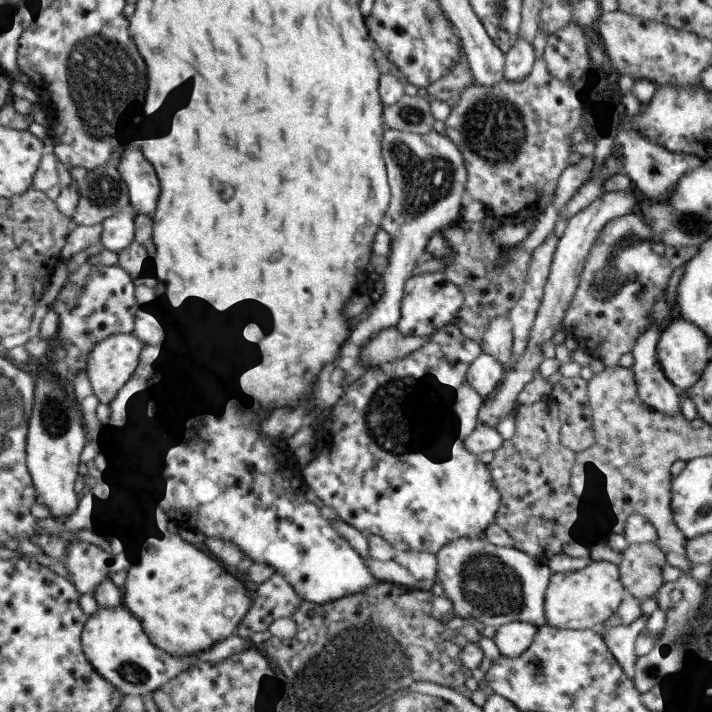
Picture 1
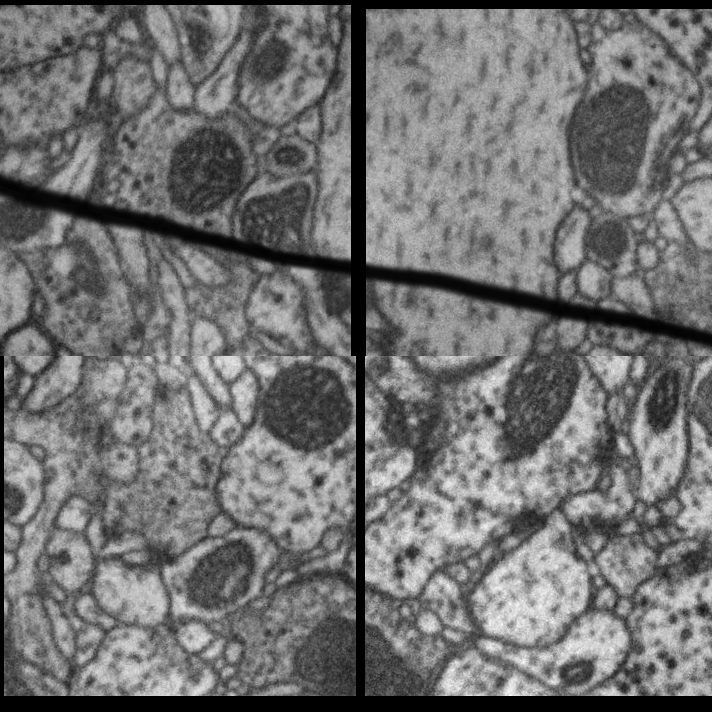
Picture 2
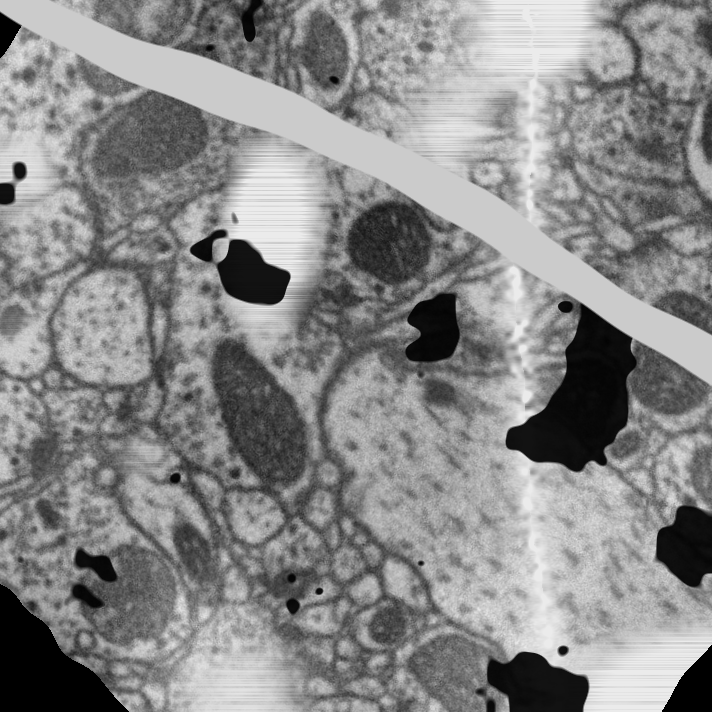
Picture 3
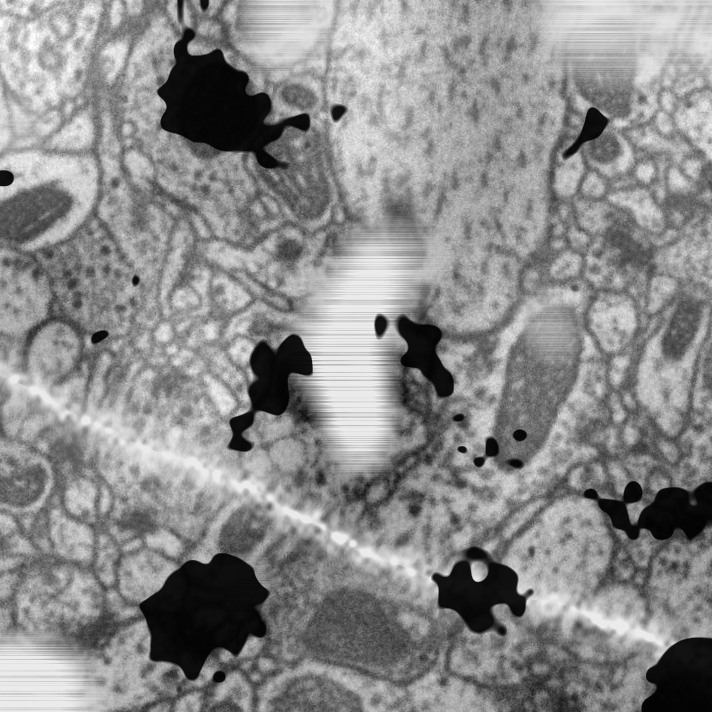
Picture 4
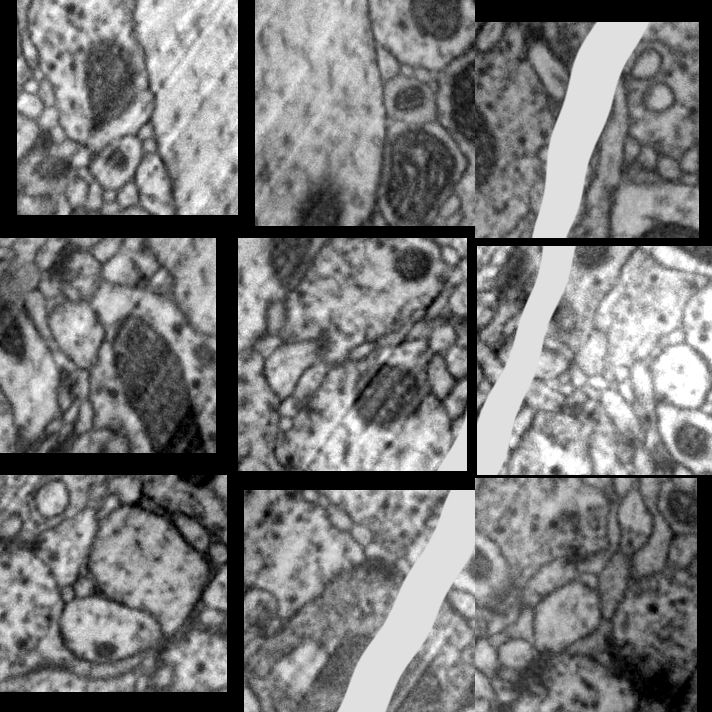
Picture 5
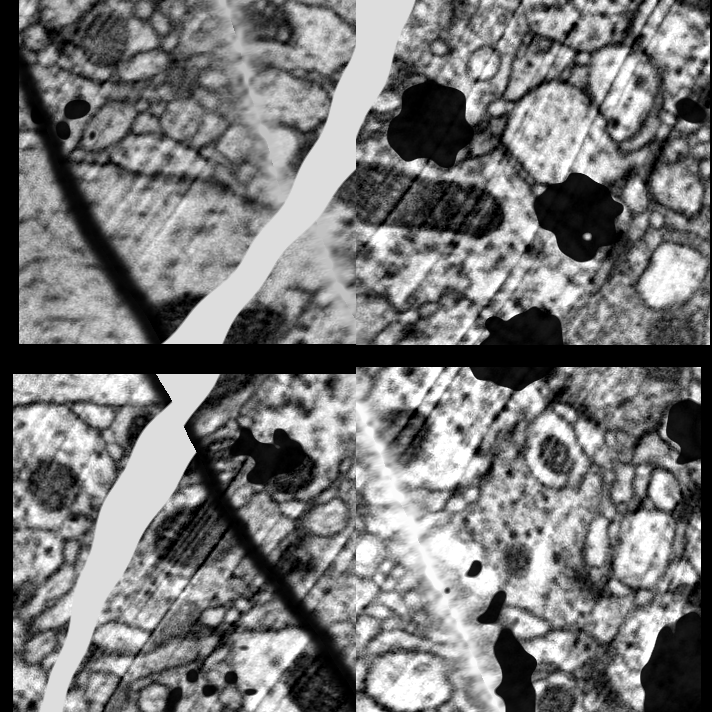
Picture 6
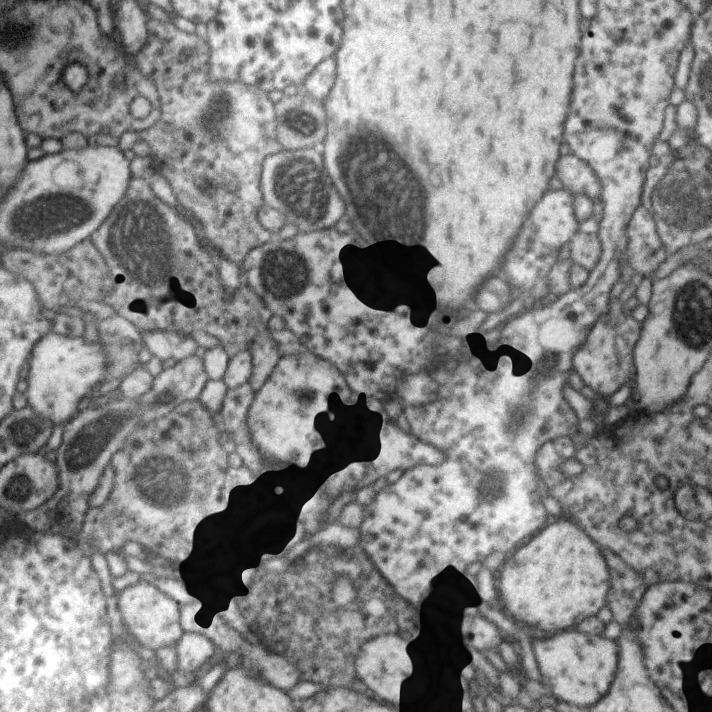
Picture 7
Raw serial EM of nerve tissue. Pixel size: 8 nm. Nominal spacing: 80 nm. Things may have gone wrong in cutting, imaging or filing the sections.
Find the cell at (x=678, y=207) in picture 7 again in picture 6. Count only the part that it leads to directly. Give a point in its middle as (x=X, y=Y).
(x=108, y=35)

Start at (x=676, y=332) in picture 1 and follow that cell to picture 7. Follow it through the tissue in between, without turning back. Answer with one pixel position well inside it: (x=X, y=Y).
(x=63, y=369)

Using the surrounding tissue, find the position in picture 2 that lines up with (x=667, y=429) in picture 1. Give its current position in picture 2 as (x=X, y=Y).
(x=45, y=415)

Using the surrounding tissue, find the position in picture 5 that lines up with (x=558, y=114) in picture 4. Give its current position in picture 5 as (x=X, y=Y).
(x=159, y=124)

